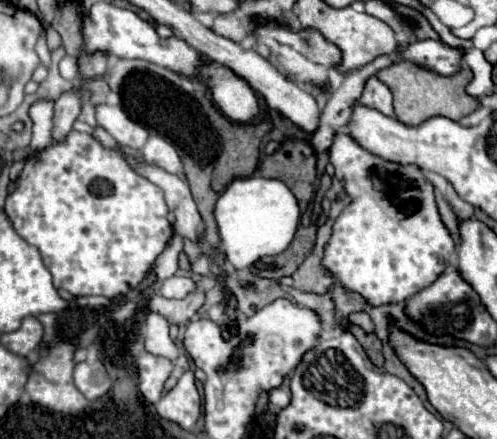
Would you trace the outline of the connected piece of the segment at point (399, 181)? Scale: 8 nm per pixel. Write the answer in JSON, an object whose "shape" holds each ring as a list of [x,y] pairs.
{"shape":[[[345,134],[335,136],[329,156],[331,164],[335,166],[337,180],[349,192],[353,202],[341,212],[333,226],[333,234],[325,246],[325,254],[321,260],[323,268],[343,286],[361,294],[375,306],[397,304],[433,284],[443,272],[449,256],[455,252],[455,242],[451,240],[439,218],[431,182],[425,180],[417,166],[401,166],[373,156]]]}

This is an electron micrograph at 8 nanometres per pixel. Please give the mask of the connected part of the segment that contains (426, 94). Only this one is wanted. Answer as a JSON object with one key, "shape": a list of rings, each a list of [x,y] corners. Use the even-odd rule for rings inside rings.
{"shape":[[[401,60],[399,64],[379,70],[377,78],[385,82],[393,94],[397,120],[409,126],[417,126],[429,116],[437,116],[437,114],[449,116],[453,120],[461,120],[463,116],[469,116],[481,106],[479,98],[473,98],[465,92],[465,86],[473,78],[469,68],[461,68],[453,76],[437,76],[437,72],[429,72],[429,68],[417,68],[417,64],[409,64],[409,60]]]}

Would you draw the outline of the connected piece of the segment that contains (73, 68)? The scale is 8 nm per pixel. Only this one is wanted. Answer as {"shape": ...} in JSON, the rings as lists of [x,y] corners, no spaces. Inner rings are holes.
{"shape":[[[65,56],[61,62],[59,62],[59,72],[65,80],[73,80],[77,76],[77,60],[71,58],[71,56]]]}

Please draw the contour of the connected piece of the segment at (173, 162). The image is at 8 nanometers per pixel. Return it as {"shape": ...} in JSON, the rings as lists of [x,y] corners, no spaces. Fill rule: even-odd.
{"shape":[[[159,134],[151,136],[141,152],[147,164],[157,164],[159,168],[165,168],[167,172],[173,172],[173,174],[181,172],[181,160],[177,150]]]}

